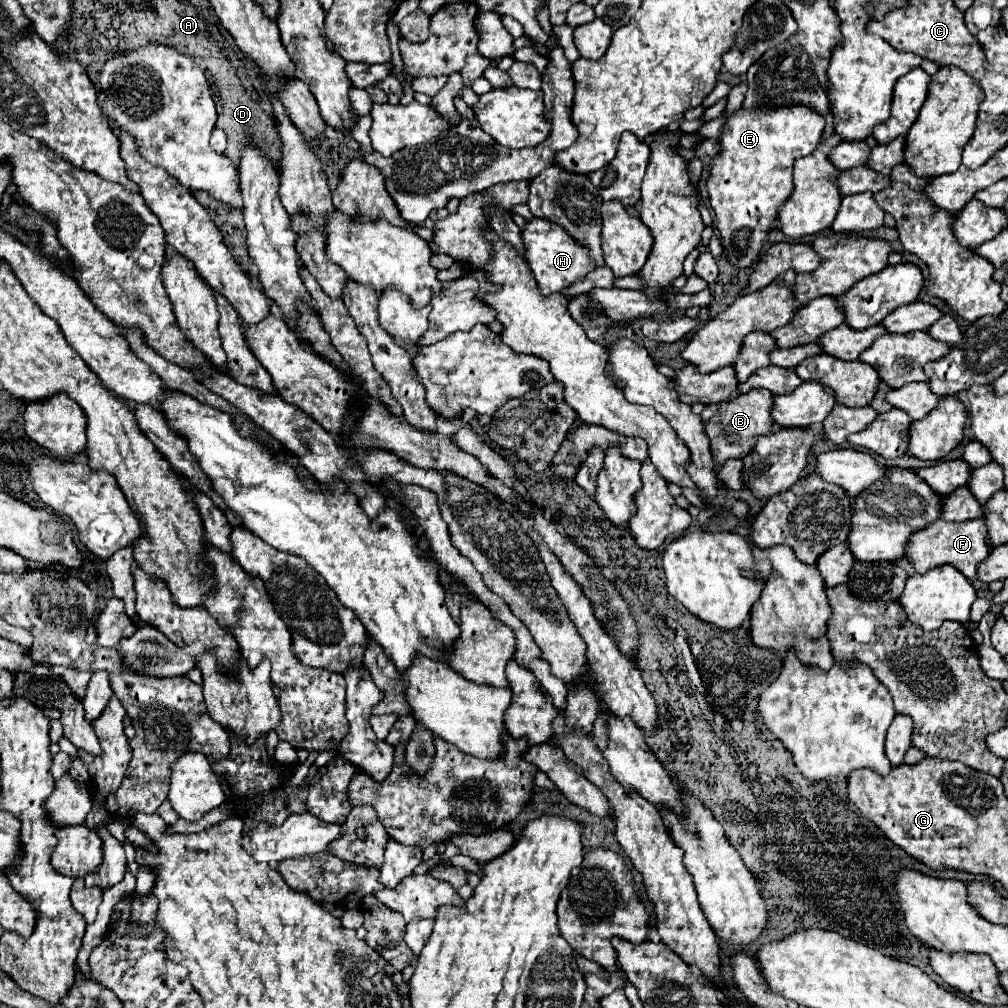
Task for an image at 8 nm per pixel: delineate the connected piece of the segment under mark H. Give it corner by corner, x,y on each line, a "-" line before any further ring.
539,218
529,220
521,230
521,236
525,244
525,260
543,294
563,292
571,282
583,278
587,272
593,270
587,248
575,244
575,240
571,240
571,236
563,232
563,228
559,228
557,224
551,224
549,220
539,220

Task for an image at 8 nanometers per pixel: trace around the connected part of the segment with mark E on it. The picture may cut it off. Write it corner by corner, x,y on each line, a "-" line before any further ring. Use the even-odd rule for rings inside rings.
781,106
773,110
759,108
739,108
731,116
727,116
721,130
721,152
713,158
707,192
709,204
717,216
717,230
721,234
721,244
729,262
745,270
759,256
763,242
771,224
777,220
777,208
791,196
793,192
793,162
801,156
809,156
817,144
821,142
821,132
825,128
825,116
807,106

